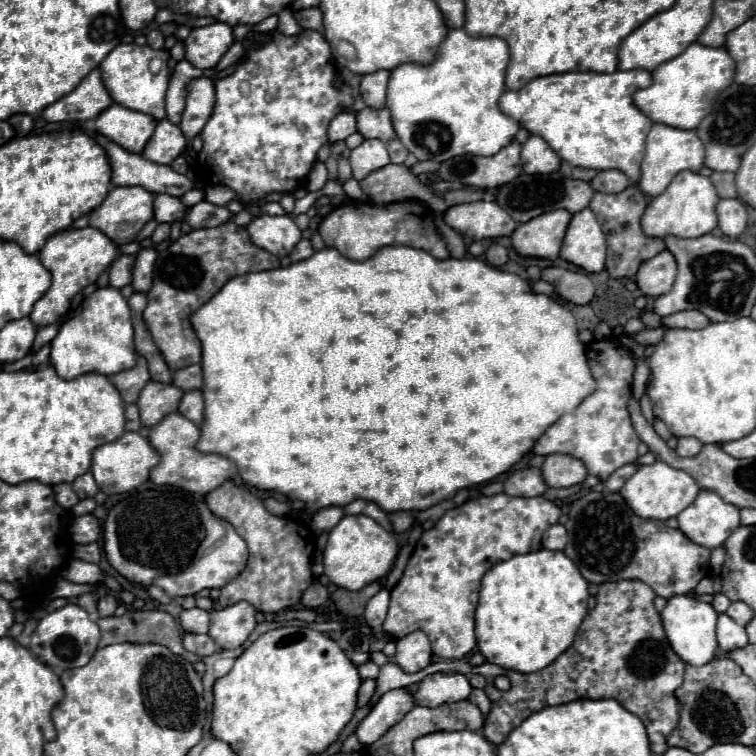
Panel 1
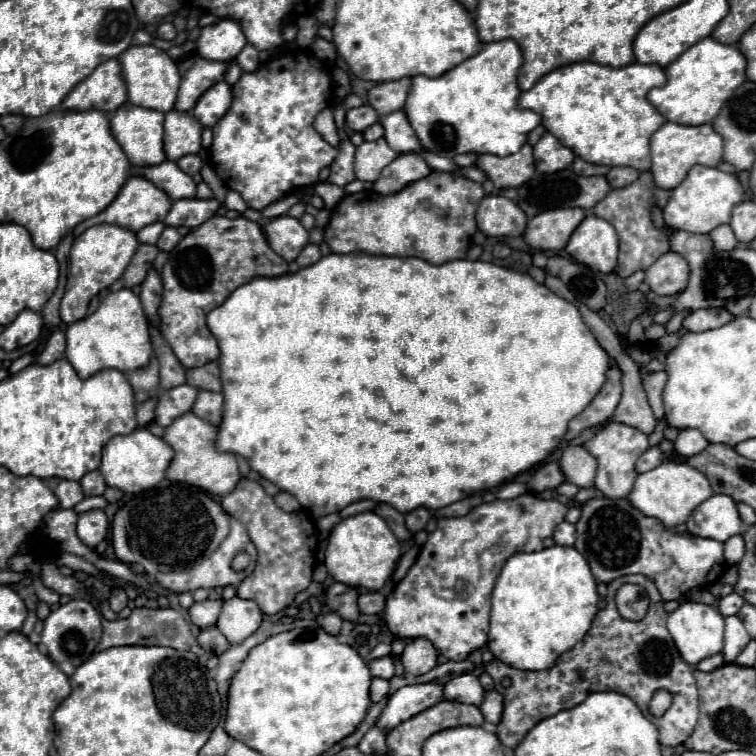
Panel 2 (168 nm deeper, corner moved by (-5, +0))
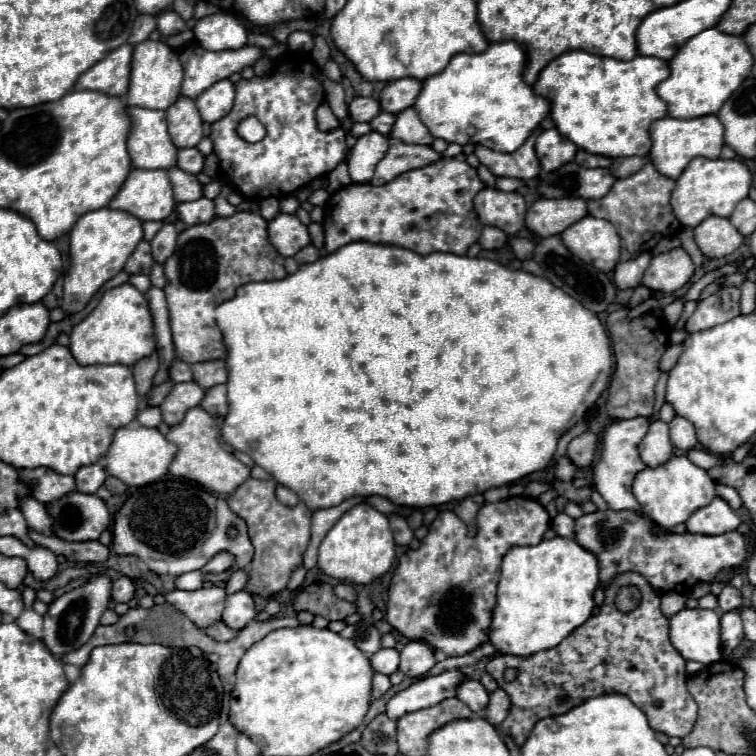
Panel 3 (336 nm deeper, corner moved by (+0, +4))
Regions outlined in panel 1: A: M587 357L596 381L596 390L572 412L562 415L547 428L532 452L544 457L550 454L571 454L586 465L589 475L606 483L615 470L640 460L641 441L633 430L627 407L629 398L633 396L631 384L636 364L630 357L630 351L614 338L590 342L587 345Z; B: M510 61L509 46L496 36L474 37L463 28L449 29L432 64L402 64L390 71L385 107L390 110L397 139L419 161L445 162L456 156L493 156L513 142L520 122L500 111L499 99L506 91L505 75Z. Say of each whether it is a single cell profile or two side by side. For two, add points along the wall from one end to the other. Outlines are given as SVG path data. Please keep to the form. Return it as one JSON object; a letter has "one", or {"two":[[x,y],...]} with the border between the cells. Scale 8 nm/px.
{"A":"one","B":"one"}

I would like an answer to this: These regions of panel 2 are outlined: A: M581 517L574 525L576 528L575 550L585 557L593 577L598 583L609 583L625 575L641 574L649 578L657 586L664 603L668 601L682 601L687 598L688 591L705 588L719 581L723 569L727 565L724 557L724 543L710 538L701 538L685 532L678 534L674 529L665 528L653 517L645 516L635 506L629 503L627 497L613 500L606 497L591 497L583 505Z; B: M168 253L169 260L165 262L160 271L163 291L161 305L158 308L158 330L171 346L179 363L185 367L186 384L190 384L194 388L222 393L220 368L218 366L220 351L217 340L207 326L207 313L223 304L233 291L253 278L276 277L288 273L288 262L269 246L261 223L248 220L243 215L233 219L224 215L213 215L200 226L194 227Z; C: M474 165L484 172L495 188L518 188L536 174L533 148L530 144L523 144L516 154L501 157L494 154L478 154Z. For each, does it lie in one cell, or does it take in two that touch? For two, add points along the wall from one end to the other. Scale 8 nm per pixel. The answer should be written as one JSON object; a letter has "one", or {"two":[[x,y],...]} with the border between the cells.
{"A":"one","B":{"two":[[217,361],[208,361],[197,367],[186,369]]},"C":"one"}

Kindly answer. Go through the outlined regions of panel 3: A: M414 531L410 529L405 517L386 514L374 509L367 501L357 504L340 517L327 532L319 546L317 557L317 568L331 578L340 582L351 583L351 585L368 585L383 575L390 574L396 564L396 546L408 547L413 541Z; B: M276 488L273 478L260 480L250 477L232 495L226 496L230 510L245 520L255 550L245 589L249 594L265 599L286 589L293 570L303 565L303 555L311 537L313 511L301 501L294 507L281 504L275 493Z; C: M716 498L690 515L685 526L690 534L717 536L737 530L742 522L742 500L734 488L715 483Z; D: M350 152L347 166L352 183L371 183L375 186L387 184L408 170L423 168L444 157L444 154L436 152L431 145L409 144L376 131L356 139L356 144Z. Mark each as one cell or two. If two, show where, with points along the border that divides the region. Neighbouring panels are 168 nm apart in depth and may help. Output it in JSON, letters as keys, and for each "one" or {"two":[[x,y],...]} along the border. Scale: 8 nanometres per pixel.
{"A":{"two":[[389,517],[388,522],[394,541],[397,544]]},"B":"one","C":{"two":[[716,495],[722,497],[739,512]]},"D":{"two":[[389,137],[387,140],[388,147],[383,157],[375,166],[370,178],[371,182]]}}

